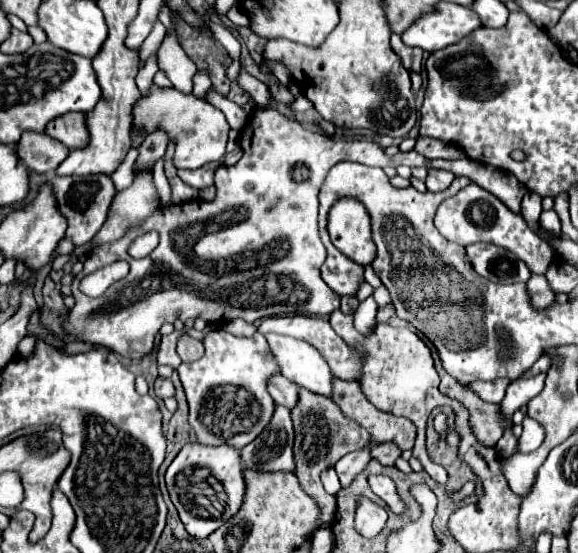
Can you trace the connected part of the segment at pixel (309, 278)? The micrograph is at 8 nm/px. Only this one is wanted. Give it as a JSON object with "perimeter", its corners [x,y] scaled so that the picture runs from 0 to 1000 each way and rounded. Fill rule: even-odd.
{"perimeter":[[[457,195],[457,199],[443,199],[436,206],[429,224],[415,235],[415,268],[422,278],[405,300],[398,300],[398,304],[388,300],[388,304],[374,307],[377,354],[367,365],[339,358],[339,362],[311,369],[311,373],[280,373],[277,369],[242,409],[221,412],[221,420],[208,434],[159,445],[159,452],[149,459],[145,488],[138,495],[131,495],[125,506],[125,535],[131,546],[118,561],[118,579],[107,586],[107,608],[114,608],[118,615],[138,615],[138,618],[149,618],[159,626],[176,626],[176,629],[197,633],[201,640],[208,640],[215,647],[246,647],[263,637],[266,608],[284,582],[298,586],[304,579],[322,582],[325,575],[336,575],[336,579],[349,575],[360,586],[377,586],[377,582],[405,579],[405,575],[419,575],[426,582],[443,582],[460,571],[491,571],[491,568],[533,568],[533,571],[550,571],[550,575],[571,571],[578,561],[588,557],[588,539],[554,503],[554,481],[561,477],[564,452],[561,452],[561,441],[554,438],[554,427],[550,427],[550,344],[554,344],[564,315],[571,311],[571,304],[585,293],[595,293],[595,289],[637,297],[637,300],[657,300],[657,304],[702,297],[709,304],[730,300],[740,307],[744,304],[775,307],[789,318],[806,318],[813,329],[851,347],[893,387],[903,387],[903,354],[910,351],[910,340],[893,325],[893,318],[886,318],[882,311],[851,304],[844,297],[841,300],[824,297],[820,289],[810,289],[810,286],[740,289],[716,271],[713,275],[689,275],[685,282],[668,282],[661,264],[654,264],[651,257],[574,253],[564,242],[550,242],[550,239],[536,239],[536,235],[522,231],[512,217],[498,213],[495,206],[488,206],[478,195]],[[256,416],[270,416],[277,423],[277,441],[270,445],[270,452],[263,452],[263,459],[256,459],[246,470],[221,463],[218,452],[221,452],[225,438],[235,427],[253,423]],[[204,470],[218,470],[225,477],[225,492],[218,503],[197,510],[183,524],[180,535],[156,539],[135,524],[135,514],[149,495],[166,492],[187,477],[204,474]],[[457,499],[498,499],[498,506],[505,506],[509,517],[526,521],[526,532],[516,532],[512,539],[509,535],[478,535],[478,542],[471,539],[471,546],[464,553],[460,550],[443,553],[439,539],[433,542],[429,535],[419,539],[412,532],[394,535],[394,524],[388,528],[388,521],[408,521],[419,514],[433,514],[433,510],[450,506]]]}

